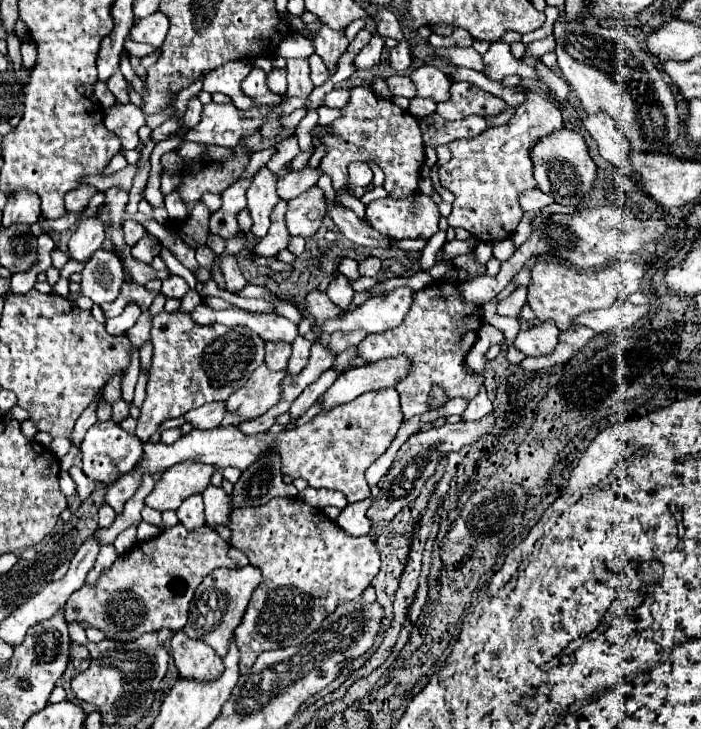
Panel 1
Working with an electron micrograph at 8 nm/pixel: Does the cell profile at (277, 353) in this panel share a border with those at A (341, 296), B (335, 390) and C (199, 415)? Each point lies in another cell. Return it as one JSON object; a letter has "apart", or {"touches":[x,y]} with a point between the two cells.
{"A":"apart","B":"apart","C":"apart"}

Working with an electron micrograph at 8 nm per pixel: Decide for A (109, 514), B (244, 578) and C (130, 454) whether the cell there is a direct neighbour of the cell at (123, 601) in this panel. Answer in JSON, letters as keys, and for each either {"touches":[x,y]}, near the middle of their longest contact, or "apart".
{"A":"apart","B":{"touches":[202,581]},"C":"apart"}

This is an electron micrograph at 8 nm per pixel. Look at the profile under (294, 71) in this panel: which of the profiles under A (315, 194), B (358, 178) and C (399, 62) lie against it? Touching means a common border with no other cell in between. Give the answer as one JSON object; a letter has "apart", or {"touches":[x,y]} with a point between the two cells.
{"A":"apart","B":"apart","C":"apart"}

